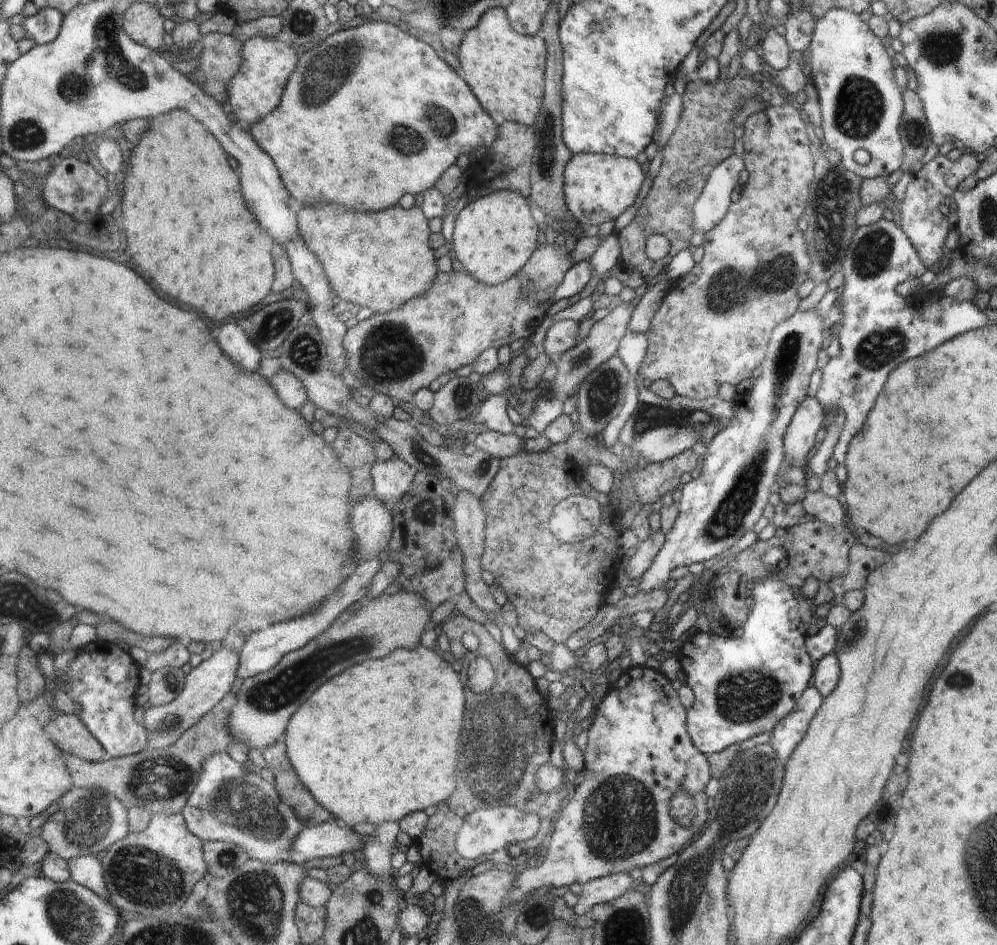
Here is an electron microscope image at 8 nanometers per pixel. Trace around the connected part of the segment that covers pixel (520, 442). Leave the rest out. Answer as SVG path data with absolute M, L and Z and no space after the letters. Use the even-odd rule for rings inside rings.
M488 429L476 438L474 445L489 456L500 460L521 452L525 448L525 441L526 438L519 438L514 433L504 435Z

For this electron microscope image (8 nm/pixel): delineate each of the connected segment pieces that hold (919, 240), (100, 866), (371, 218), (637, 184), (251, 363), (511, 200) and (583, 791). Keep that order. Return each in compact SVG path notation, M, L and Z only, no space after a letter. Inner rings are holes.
M965 152L956 162L948 160L946 156L940 154L928 164L924 164L919 172L911 176L904 202L900 205L900 228L904 235L910 240L912 247L919 254L920 261L927 269L938 267L936 260L942 254L942 246L946 240L946 234L950 232L950 224L946 216L938 210L938 204L942 204L944 198L956 192L956 186L966 179L966 176L978 171L978 160L972 156L972 153Z
M81 857L69 862L72 881L96 892L108 901L113 900L105 880L105 867L102 860L92 857Z
M320 206L298 212L298 230L308 250L322 264L336 300L388 312L424 294L438 274L426 218L416 206L410 210L394 206L376 214Z
M581 153L574 155L565 169L565 204L573 222L584 226L617 220L618 216L636 202L638 192L644 182L644 172L635 159L604 155L599 153Z
M228 324L222 328L220 332L220 344L224 348L224 352L230 352L230 358L242 366L248 372L258 370L260 358L263 358L261 353L252 346L252 342L248 340L248 334L242 326L238 324Z
M500 190L462 208L454 226L456 259L484 285L498 285L515 277L538 248L538 226L518 192Z
M645 665L632 666L628 671L622 673L622 676L616 684L613 684L609 688L606 695L599 702L596 718L593 719L588 730L588 746L586 746L586 750L583 751L585 759L583 769L585 774L584 782L577 788L570 788L570 795L563 804L562 809L558 811L557 817L551 828L551 833L542 849L545 855L543 864L538 867L530 868L530 870L526 869L524 872L517 874L517 878L512 884L512 890L508 892L509 906L512 906L513 909L518 907L530 893L540 889L542 886L555 888L556 891L562 892L566 888L569 888L571 885L576 885L577 883L582 886L593 879L608 877L614 874L614 872L628 873L628 870L633 871L634 868L645 868L648 864L657 863L658 860L664 860L668 858L668 856L674 854L678 855L678 852L682 850L682 846L684 846L696 832L700 832L702 826L706 824L706 820L708 820L708 808L706 808L706 792L704 792L704 786L710 781L711 766L708 766L710 760L704 758L704 754L698 750L691 739L690 732L686 730L686 710L684 710L684 706L682 706L680 700L678 700L678 692L672 688L670 680L664 678L664 676L660 676L660 673L662 673L660 670L652 670L652 668L647 668ZM682 794L690 798L695 811L695 817L691 821L689 827L685 827L682 823L679 823L669 813L672 798L675 795Z

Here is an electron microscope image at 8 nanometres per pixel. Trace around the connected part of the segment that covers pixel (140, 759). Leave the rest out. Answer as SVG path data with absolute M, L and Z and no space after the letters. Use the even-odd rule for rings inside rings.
M228 694L204 719L193 728L190 728L180 741L172 747L166 749L156 749L155 747L146 748L138 754L111 758L108 761L91 762L69 754L67 764L75 780L75 787L82 789L101 789L106 790L110 796L114 794L119 800L119 804L126 806L128 810L132 807L144 807L152 815L176 815L183 814L187 810L188 802L195 790L201 763L213 756L215 753L226 753L228 748L235 742L240 742L231 732L231 711L239 702L238 694Z

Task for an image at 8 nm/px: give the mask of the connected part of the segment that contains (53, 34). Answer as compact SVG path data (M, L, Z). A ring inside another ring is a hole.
M42 9L35 15L28 16L24 22L27 36L37 45L54 43L61 34L65 16L60 9Z

